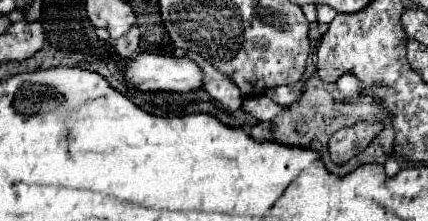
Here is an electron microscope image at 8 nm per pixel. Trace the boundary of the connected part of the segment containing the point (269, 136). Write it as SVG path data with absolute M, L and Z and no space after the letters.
M312 86L304 92L304 96L298 100L298 104L294 104L292 108L288 108L286 112L274 116L268 122L258 122L252 128L252 138L256 142L278 142L284 146L302 146L302 148L310 148L320 152L322 162L326 164L328 158L328 140L330 136L344 128L344 126L354 126L360 120L380 120L382 116L382 108L378 108L374 102L370 100L360 100L356 104L346 104L346 102L338 102L332 98L332 92L326 86Z

